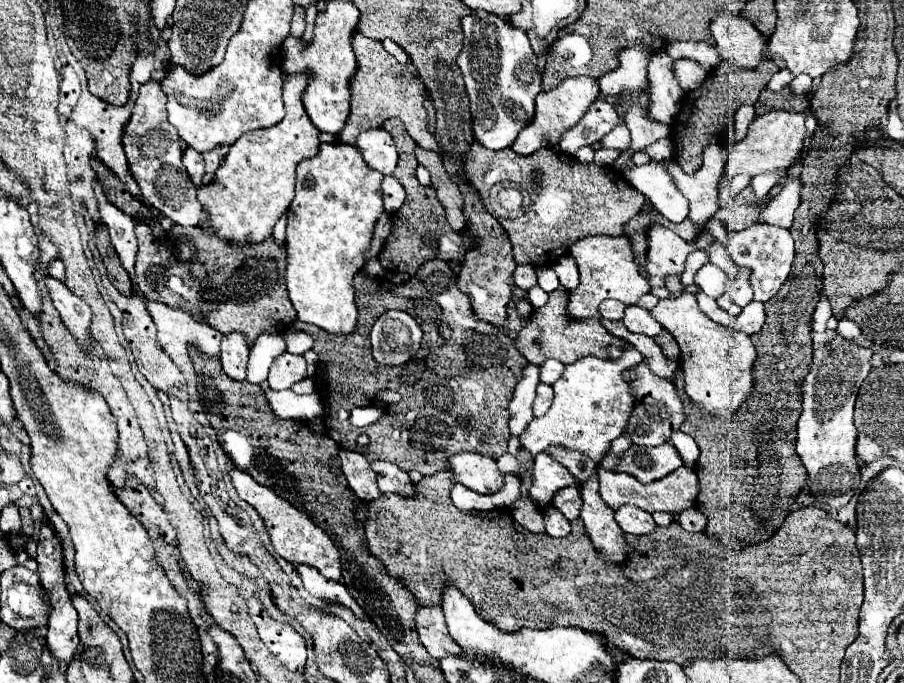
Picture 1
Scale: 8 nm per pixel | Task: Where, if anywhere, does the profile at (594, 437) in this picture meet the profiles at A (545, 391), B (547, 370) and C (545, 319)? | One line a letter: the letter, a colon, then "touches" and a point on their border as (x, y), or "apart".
A: touches (550, 404)
B: touches (560, 376)
C: touches (586, 356)

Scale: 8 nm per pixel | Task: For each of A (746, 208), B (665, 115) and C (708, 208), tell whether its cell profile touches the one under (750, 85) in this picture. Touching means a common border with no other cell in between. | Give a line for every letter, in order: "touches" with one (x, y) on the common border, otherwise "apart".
A: apart
B: touches (679, 109)
C: touches (701, 163)

